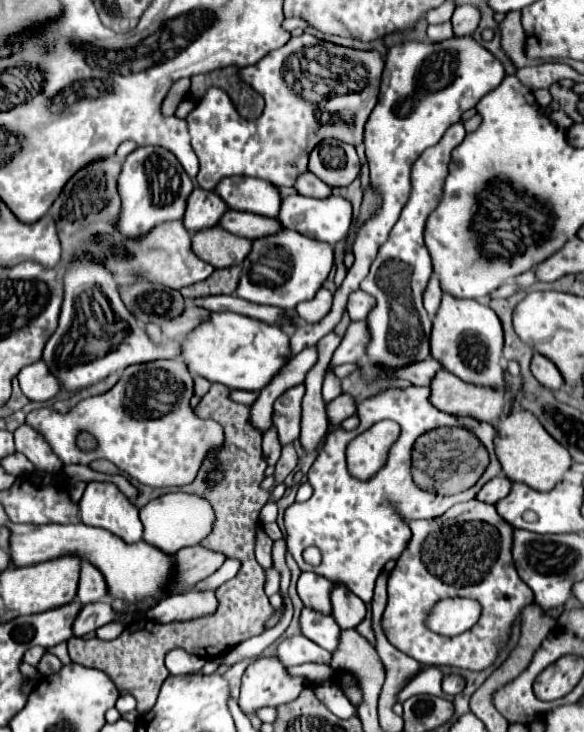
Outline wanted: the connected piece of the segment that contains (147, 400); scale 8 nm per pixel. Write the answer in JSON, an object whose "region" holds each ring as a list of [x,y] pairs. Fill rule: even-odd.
{"region":[[[154,360],[144,364],[134,364],[126,368],[118,380],[118,384],[108,390],[106,394],[92,396],[86,400],[80,400],[70,412],[60,414],[52,408],[40,408],[32,410],[26,416],[26,424],[32,426],[36,432],[42,434],[42,438],[50,444],[52,452],[62,460],[62,464],[90,464],[92,460],[106,458],[114,462],[122,472],[130,474],[140,484],[156,486],[156,488],[168,488],[168,486],[186,486],[192,484],[196,478],[204,458],[212,450],[220,450],[224,444],[224,430],[214,420],[200,420],[194,416],[190,408],[192,398],[192,376],[186,372],[186,366],[180,364],[180,360]],[[80,432],[88,432],[96,438],[96,448],[86,452],[80,450],[76,444],[76,436]]]}

